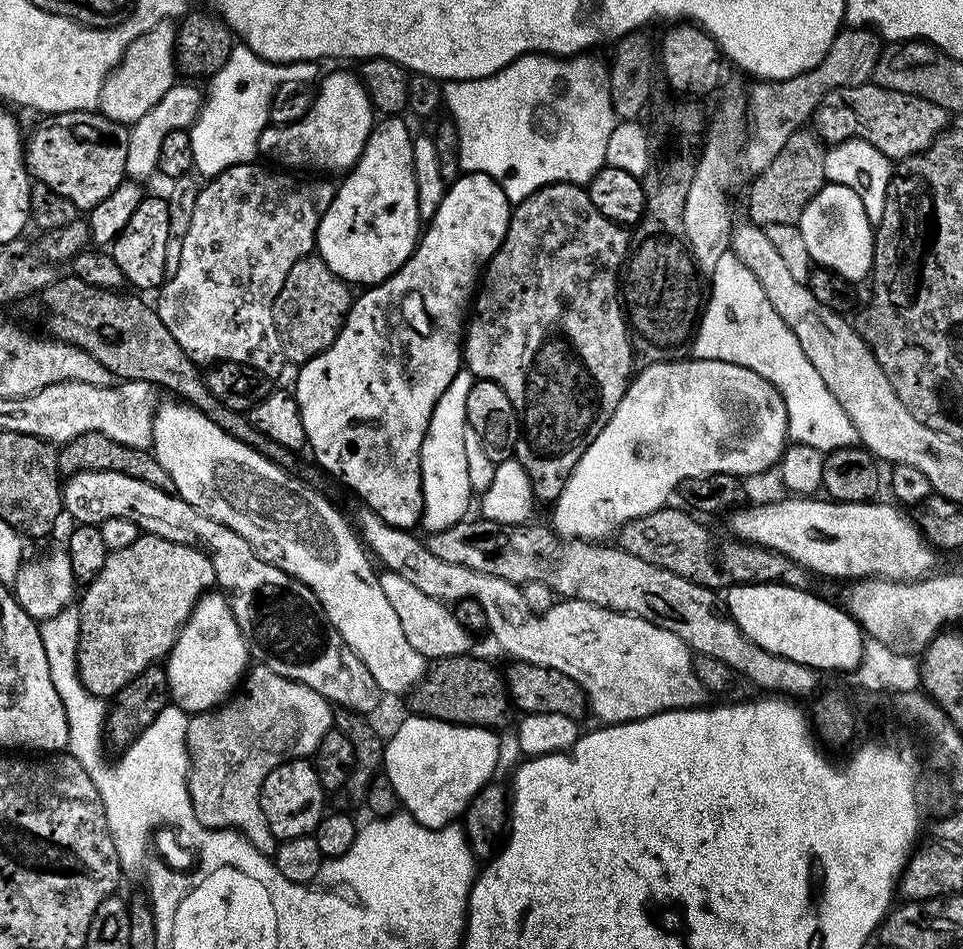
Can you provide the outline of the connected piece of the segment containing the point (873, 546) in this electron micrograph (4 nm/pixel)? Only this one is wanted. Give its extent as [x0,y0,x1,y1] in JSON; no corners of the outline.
[727,494,937,582]

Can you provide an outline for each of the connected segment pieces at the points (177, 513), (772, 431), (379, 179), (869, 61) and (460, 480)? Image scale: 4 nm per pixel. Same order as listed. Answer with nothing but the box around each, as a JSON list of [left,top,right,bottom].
[[62,468,382,714],[550,358,789,542],[315,118,422,286],[742,26,882,174],[420,370,475,534]]

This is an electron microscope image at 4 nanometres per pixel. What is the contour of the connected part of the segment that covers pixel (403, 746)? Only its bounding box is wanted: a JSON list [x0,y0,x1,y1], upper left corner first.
[382,714,500,828]

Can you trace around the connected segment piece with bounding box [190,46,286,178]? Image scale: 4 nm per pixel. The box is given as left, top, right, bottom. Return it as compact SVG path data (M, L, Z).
M244 46L233 47L225 68L211 77L212 89L207 89L200 115L190 131L194 146L194 168L204 178L217 176L235 164L247 164L255 161L260 147L260 136L269 127L268 103L276 86L286 79L283 71L276 70L272 80L264 72L247 72L244 68L235 68L235 64L257 63L258 57Z

